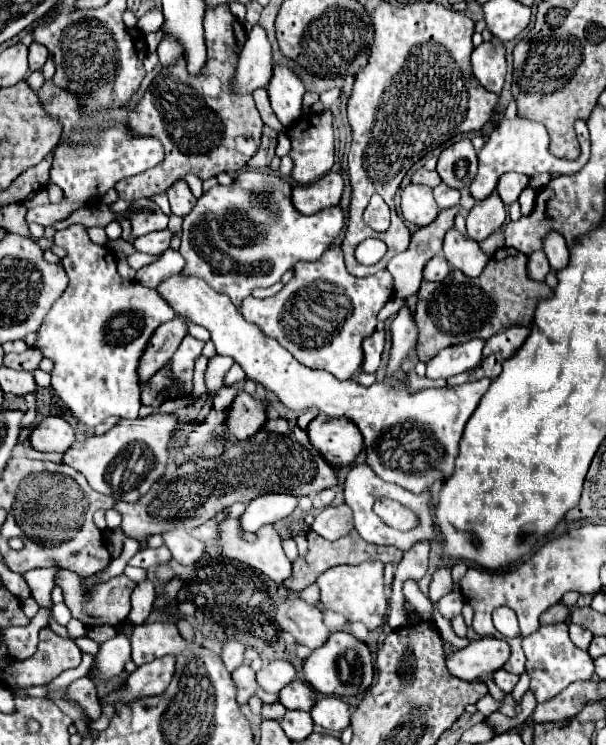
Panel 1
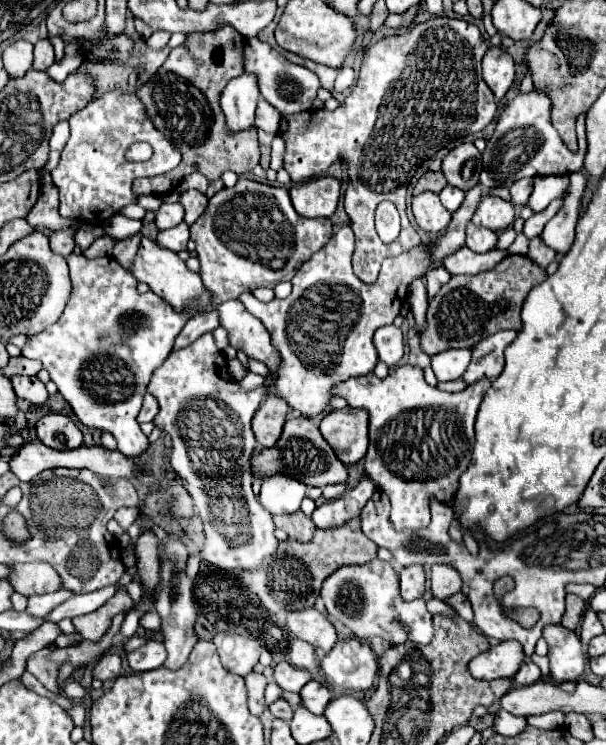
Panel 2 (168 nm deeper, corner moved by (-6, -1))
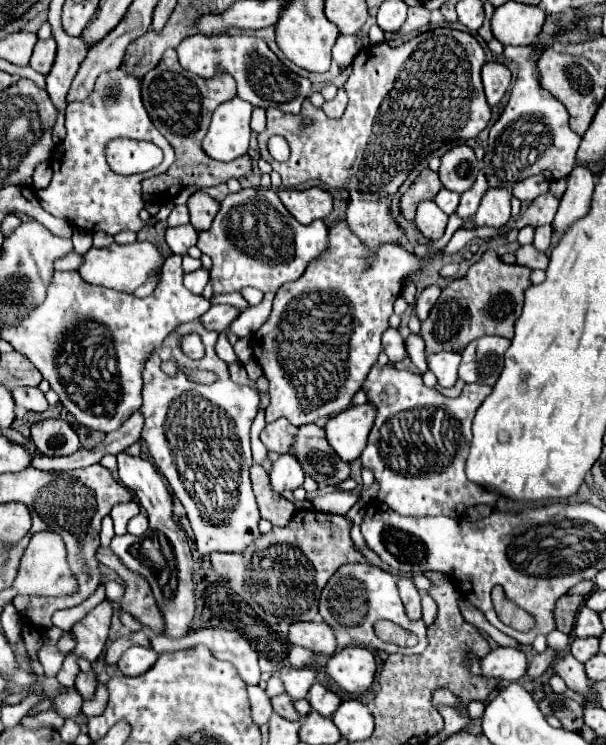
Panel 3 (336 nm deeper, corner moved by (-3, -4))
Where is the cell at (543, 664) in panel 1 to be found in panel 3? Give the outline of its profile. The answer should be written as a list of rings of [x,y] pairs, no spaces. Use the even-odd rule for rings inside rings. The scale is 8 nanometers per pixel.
[[[554,629],[552,633],[548,633],[548,645],[550,645],[554,651],[558,651],[558,653],[562,655],[562,653],[566,653],[566,651],[568,651],[570,637],[568,637],[568,635],[564,635],[564,633],[560,633],[558,629]]]

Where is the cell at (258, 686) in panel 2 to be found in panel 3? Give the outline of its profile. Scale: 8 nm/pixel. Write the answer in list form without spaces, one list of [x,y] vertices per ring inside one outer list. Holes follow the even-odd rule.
[[[248,687],[248,697],[252,703],[252,719],[256,725],[264,725],[268,723],[270,715],[272,715],[272,705],[270,699],[266,695],[266,691],[262,687]]]

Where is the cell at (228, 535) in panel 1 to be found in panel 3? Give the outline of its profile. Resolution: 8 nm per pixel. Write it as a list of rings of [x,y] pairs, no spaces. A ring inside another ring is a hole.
[[[200,319],[178,325],[144,363],[142,407],[138,409],[144,417],[140,439],[156,467],[168,479],[174,495],[182,501],[196,535],[200,557],[210,555],[212,551],[242,551],[260,535],[260,513],[248,475],[252,465],[250,425],[258,413],[260,397],[252,389],[230,381],[228,365],[214,351],[216,337],[218,333],[204,329]],[[192,331],[198,333],[206,345],[206,355],[198,361],[188,359],[178,347],[178,339]],[[168,359],[176,359],[180,367],[212,369],[218,375],[218,381],[212,385],[198,385],[188,381],[184,373],[168,377],[160,369],[160,363]]]

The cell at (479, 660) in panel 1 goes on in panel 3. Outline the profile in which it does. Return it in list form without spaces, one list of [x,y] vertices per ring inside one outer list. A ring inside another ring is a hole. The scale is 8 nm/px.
[[[496,647],[482,659],[484,677],[502,681],[518,681],[526,675],[526,655],[516,647]]]

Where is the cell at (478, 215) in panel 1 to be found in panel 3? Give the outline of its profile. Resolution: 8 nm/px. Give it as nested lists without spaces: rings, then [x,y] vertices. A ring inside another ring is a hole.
[[[502,187],[488,189],[474,215],[474,225],[476,227],[506,225],[510,219],[510,199],[512,199],[512,193],[508,189],[502,189]]]

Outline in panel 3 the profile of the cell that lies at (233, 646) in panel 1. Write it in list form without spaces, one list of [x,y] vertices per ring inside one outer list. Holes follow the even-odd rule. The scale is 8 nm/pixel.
[[[198,629],[188,633],[184,637],[186,647],[192,647],[196,643],[206,645],[216,659],[230,661],[246,685],[258,685],[260,683],[260,667],[258,667],[258,653],[252,649],[252,645],[236,631],[226,629]]]

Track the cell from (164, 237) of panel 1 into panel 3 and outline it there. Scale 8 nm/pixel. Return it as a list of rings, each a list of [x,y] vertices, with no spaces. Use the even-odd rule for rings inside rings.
[[[190,223],[188,225],[178,225],[178,227],[170,227],[166,231],[166,243],[176,255],[186,255],[186,251],[192,245],[196,245],[196,241],[198,241],[198,233]]]

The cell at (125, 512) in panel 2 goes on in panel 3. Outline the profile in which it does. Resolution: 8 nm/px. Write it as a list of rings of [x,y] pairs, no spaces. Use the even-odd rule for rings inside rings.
[[[130,501],[130,503],[120,503],[112,509],[110,517],[114,519],[114,531],[116,535],[126,535],[126,525],[132,517],[136,517],[140,513],[140,507],[136,501]]]

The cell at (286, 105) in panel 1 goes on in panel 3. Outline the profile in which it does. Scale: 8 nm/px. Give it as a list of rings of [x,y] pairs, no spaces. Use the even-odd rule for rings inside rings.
[[[194,35],[184,39],[178,47],[180,65],[204,79],[210,79],[220,73],[234,77],[238,85],[238,97],[252,103],[254,107],[276,107],[286,113],[300,113],[302,101],[308,97],[312,83],[296,73],[292,73],[280,59],[268,49],[264,39],[248,35],[224,35],[224,37],[204,37]]]

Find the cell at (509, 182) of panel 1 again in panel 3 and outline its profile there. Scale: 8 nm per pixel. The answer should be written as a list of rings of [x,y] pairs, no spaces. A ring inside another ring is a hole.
[[[532,175],[528,179],[522,179],[520,183],[514,185],[512,193],[514,197],[518,197],[520,201],[534,201],[540,193],[546,193],[550,187],[550,183],[546,181],[546,177],[540,177],[540,175]]]

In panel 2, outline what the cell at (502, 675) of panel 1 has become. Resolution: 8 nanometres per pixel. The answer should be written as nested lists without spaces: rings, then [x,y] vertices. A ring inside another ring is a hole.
[[[523,662],[519,672],[513,676],[513,682],[517,686],[529,686],[529,684],[535,684],[539,678],[541,678],[539,666],[533,664],[533,662]]]

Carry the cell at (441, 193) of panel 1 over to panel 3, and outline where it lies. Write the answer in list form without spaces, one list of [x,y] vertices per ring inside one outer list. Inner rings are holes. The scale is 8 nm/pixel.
[[[442,189],[442,191],[436,195],[434,201],[436,201],[436,205],[438,205],[446,215],[450,215],[450,213],[456,211],[456,207],[458,207],[458,203],[460,203],[460,195],[454,193],[454,191]]]

